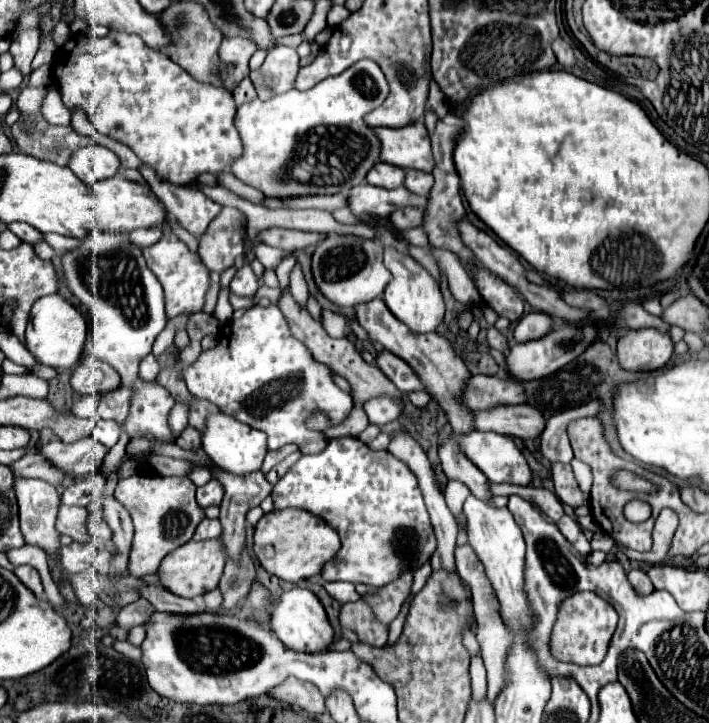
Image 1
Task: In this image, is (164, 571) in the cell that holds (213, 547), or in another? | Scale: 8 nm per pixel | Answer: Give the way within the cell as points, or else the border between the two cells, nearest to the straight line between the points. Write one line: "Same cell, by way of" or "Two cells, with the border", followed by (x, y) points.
Same cell, by way of (170, 568)

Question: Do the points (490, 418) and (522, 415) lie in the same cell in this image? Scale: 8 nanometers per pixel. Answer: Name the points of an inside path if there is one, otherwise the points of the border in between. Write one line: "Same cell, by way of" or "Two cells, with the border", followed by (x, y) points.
Same cell, by way of (507, 414)

